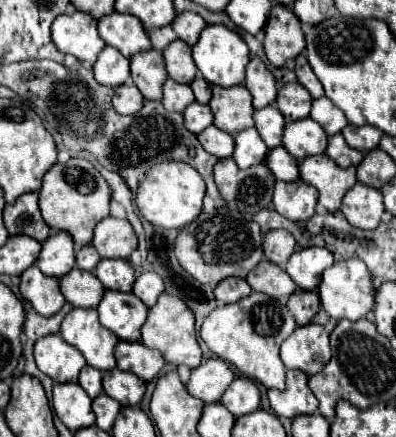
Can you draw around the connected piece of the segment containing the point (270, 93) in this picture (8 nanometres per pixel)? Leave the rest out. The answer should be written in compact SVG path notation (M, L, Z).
M253 57L247 65L245 87L253 95L253 107L255 109L263 109L265 105L271 105L275 101L275 95L277 95L275 77L259 57Z

